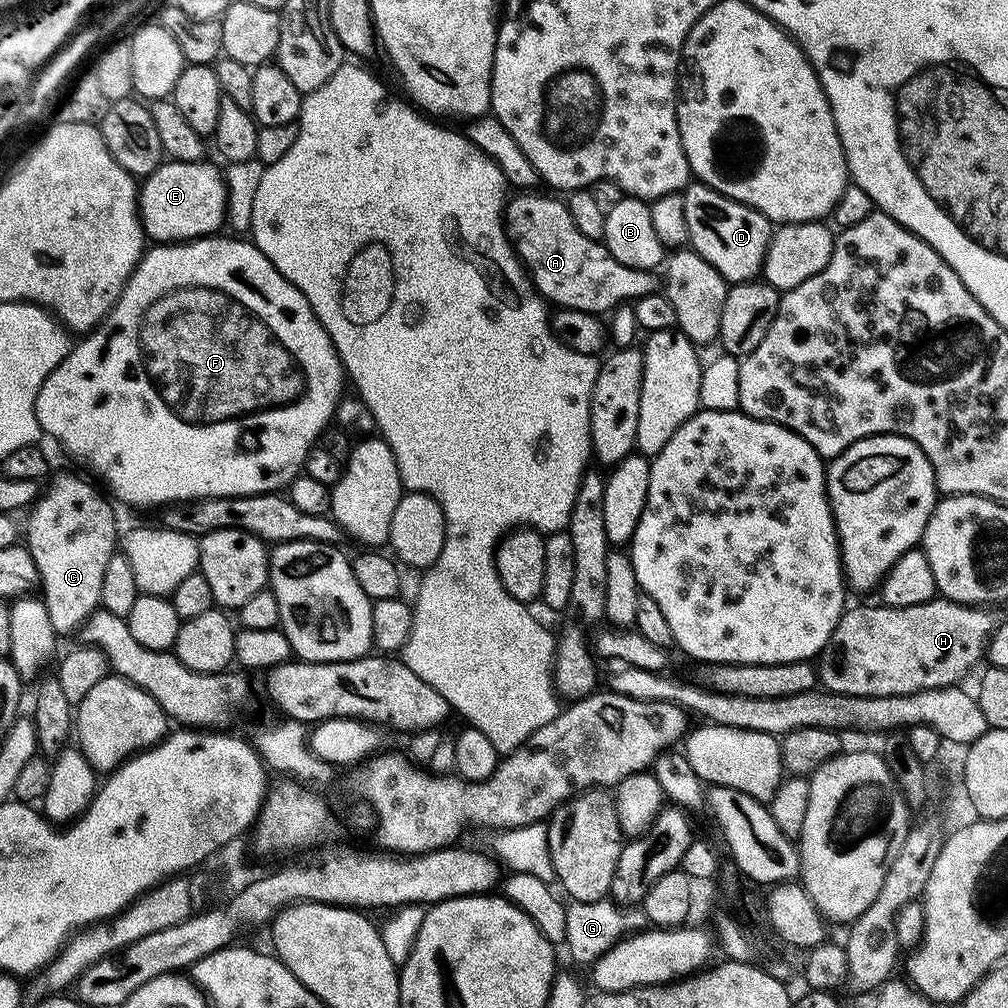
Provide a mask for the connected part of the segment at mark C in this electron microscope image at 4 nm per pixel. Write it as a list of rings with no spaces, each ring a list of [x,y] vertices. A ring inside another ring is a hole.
[[[76,476],[58,477],[53,482],[52,489],[47,492],[48,489],[31,505],[27,513],[26,547],[34,558],[40,575],[39,587],[44,588],[43,595],[50,601],[52,629],[58,634],[75,633],[80,625],[101,607],[102,574],[106,574],[106,562],[110,562],[118,548],[116,512],[100,497],[100,492],[94,485],[87,484]]]

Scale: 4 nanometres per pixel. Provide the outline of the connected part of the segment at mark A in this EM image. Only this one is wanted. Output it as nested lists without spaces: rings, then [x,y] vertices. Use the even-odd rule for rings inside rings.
[[[524,190],[513,195],[507,201],[503,222],[532,285],[549,305],[557,309],[573,308],[608,314],[620,305],[657,291],[655,271],[622,266],[607,246],[601,241],[586,238],[586,234],[574,226],[574,218],[570,218],[563,199],[555,200],[552,196],[539,196],[538,193],[536,190]]]

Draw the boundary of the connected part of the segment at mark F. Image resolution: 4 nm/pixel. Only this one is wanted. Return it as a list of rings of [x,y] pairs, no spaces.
[[[217,234],[214,236],[203,236],[197,240],[187,242],[177,242],[174,244],[156,244],[149,247],[136,263],[136,269],[132,272],[132,277],[126,282],[126,286],[122,290],[122,294],[118,298],[118,302],[112,307],[111,312],[83,337],[84,340],[80,345],[73,347],[68,353],[68,357],[58,365],[50,374],[50,378],[46,378],[46,382],[42,382],[42,390],[38,390],[38,398],[36,399],[36,417],[40,423],[41,429],[45,433],[48,432],[77,460],[80,464],[89,464],[102,479],[108,483],[108,488],[121,500],[124,504],[129,504],[132,508],[156,508],[167,506],[169,504],[185,504],[188,500],[205,500],[206,498],[218,498],[219,496],[249,496],[250,494],[262,494],[263,492],[280,492],[287,489],[292,479],[301,475],[304,463],[308,457],[308,452],[312,448],[317,447],[320,435],[325,428],[333,423],[336,407],[340,404],[342,393],[346,388],[346,373],[343,364],[340,362],[340,355],[337,354],[336,348],[332,345],[330,334],[326,334],[326,330],[322,326],[322,322],[318,322],[318,318],[314,314],[314,310],[310,306],[310,302],[306,302],[306,298],[296,289],[296,287],[286,278],[282,278],[282,274],[278,274],[278,270],[274,270],[274,262],[270,262],[270,258],[266,258],[266,254],[262,254],[262,250],[258,250],[256,245],[248,238],[237,238],[235,235],[224,236],[225,234]]]

